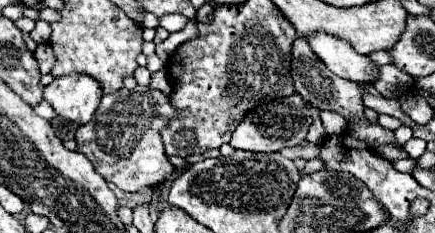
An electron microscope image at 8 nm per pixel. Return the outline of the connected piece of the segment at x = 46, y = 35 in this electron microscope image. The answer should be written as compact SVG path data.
M39 20L36 22L36 27L30 33L30 37L37 43L46 43L49 41L52 29L46 21Z

